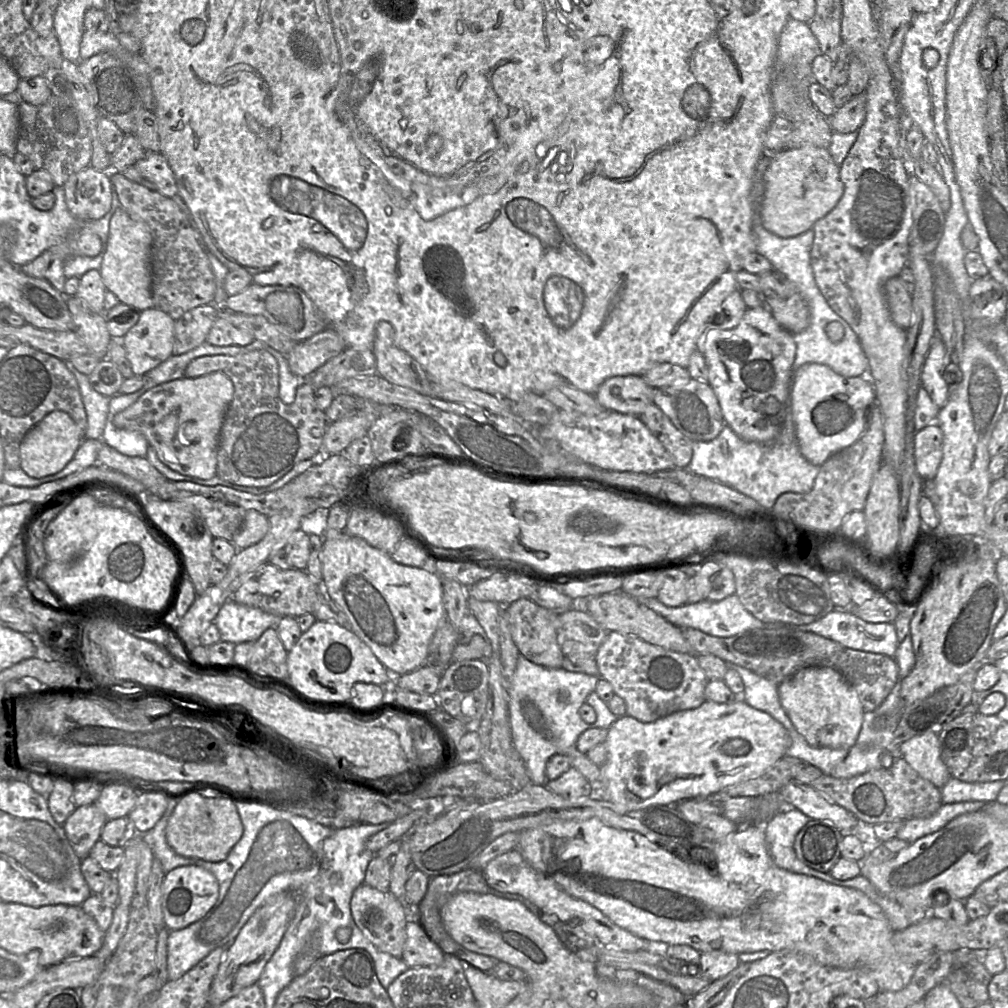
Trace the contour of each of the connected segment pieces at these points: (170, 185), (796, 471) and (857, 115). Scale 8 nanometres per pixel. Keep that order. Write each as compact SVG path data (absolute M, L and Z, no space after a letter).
M146 152L144 158L133 165L143 178L156 186L160 194L172 198L178 194L174 174L161 153Z
M791 398L785 408L785 420L777 437L768 444L749 442L740 438L728 425L710 441L694 441L693 455L687 468L690 472L718 481L754 499L762 508L771 509L776 499L783 493L807 493L815 482L820 466L810 463L800 451L793 419Z
M865 91L854 96L848 103L830 117L829 124L833 132L851 133L858 131L862 126L867 110L867 99Z

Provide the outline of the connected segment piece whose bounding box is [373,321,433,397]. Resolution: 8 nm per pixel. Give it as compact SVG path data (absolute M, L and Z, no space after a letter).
M390 323L376 325L373 353L379 376L391 384L410 388L433 397L433 383L421 365L395 343L395 331Z

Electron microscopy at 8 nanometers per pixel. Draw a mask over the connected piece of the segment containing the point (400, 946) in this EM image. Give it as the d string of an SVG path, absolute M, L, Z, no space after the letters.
M366 883L355 889L350 901L351 915L363 935L379 950L401 958L406 942L408 909L389 891L382 891Z

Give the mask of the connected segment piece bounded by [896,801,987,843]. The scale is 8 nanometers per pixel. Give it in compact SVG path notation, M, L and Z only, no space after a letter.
M967 801L943 804L928 817L903 820L896 838L912 843L925 835L938 831L959 815L979 811L986 803L985 801Z

